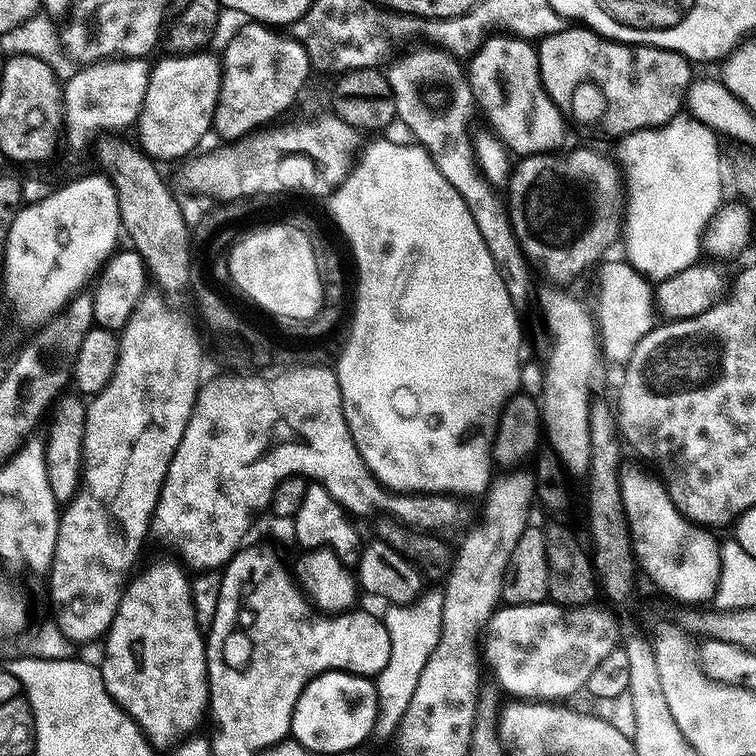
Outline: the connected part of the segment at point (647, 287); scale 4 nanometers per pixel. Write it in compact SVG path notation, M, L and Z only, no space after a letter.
M605 261L598 278L598 310L594 312L600 339L601 353L618 364L625 364L632 357L638 342L656 322L654 290L647 277L634 270L628 261Z

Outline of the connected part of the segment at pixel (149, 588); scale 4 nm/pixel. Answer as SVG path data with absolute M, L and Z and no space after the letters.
M152 564L148 568L148 572L142 573L140 577L137 575L131 581L130 586L125 587L124 596L120 600L120 605L116 611L116 620L110 625L106 633L108 660L99 661L98 664L102 678L105 684L108 685L110 698L114 698L117 706L123 708L124 712L127 716L131 716L135 724L139 724L140 729L146 733L149 744L156 750L160 750L160 748L171 749L174 742L179 742L189 734L195 733L197 731L196 724L206 720L206 636L196 623L189 577L184 577L180 573L181 565L176 564Z

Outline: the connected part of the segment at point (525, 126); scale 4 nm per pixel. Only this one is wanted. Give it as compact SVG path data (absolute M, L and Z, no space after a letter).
M507 34L489 37L467 61L466 75L477 109L488 119L492 127L489 129L504 143L509 153L523 158L552 154L563 149L560 147L564 144L566 121L560 107L548 97L542 86L540 57L529 41Z

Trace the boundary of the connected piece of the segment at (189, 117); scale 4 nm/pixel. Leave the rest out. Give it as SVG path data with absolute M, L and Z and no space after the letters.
M205 50L194 56L165 55L164 60L151 65L146 98L142 102L134 132L140 135L139 147L153 160L183 161L201 147L199 144L203 142L204 135L213 131L212 119L220 93L222 60L219 55L211 56L210 53Z

